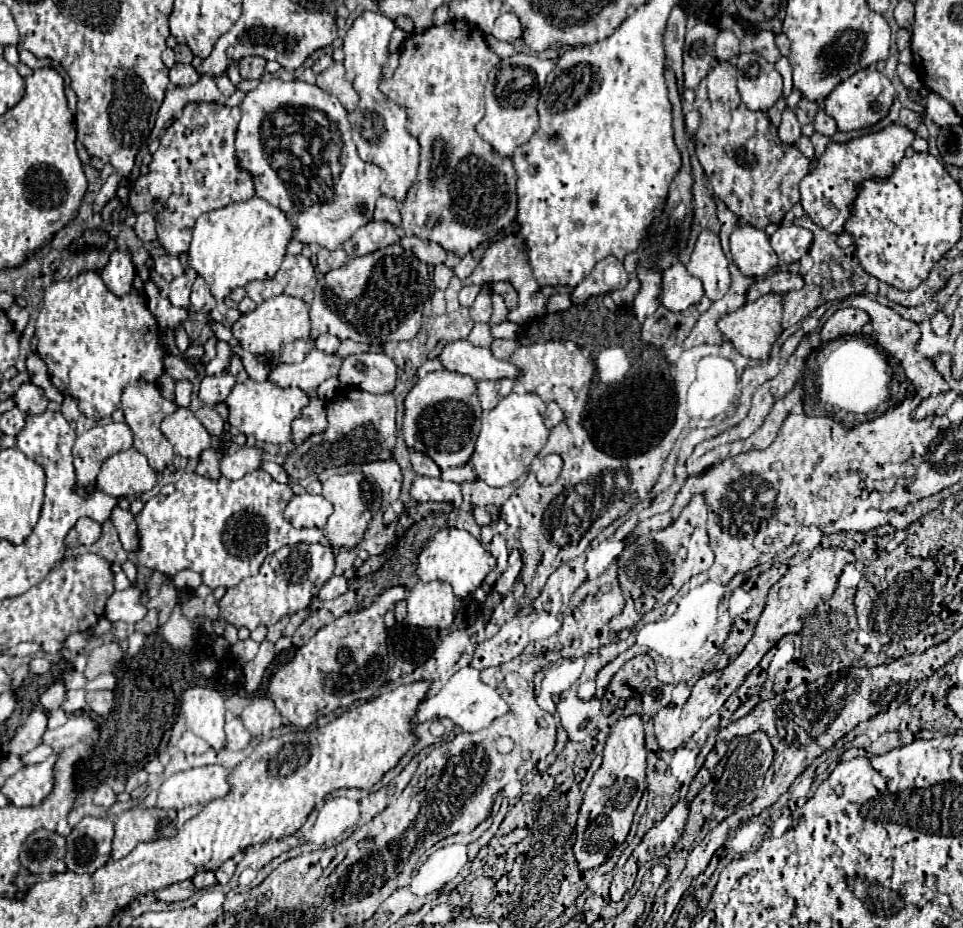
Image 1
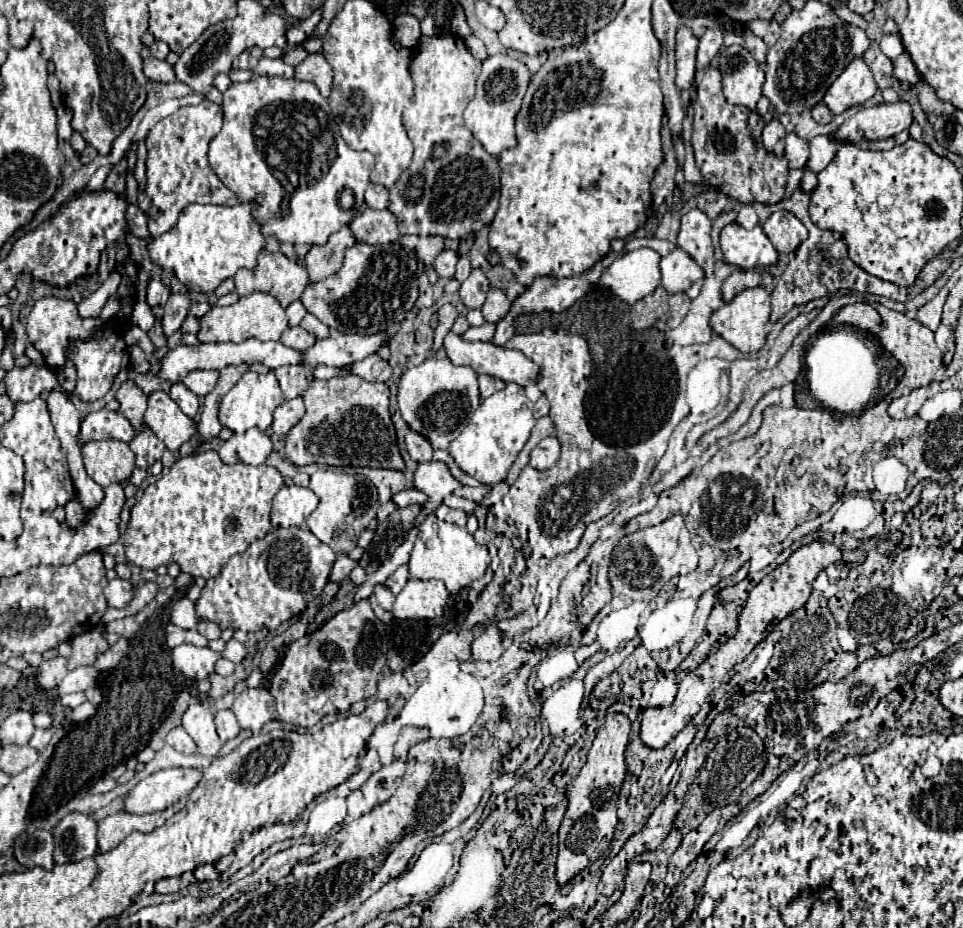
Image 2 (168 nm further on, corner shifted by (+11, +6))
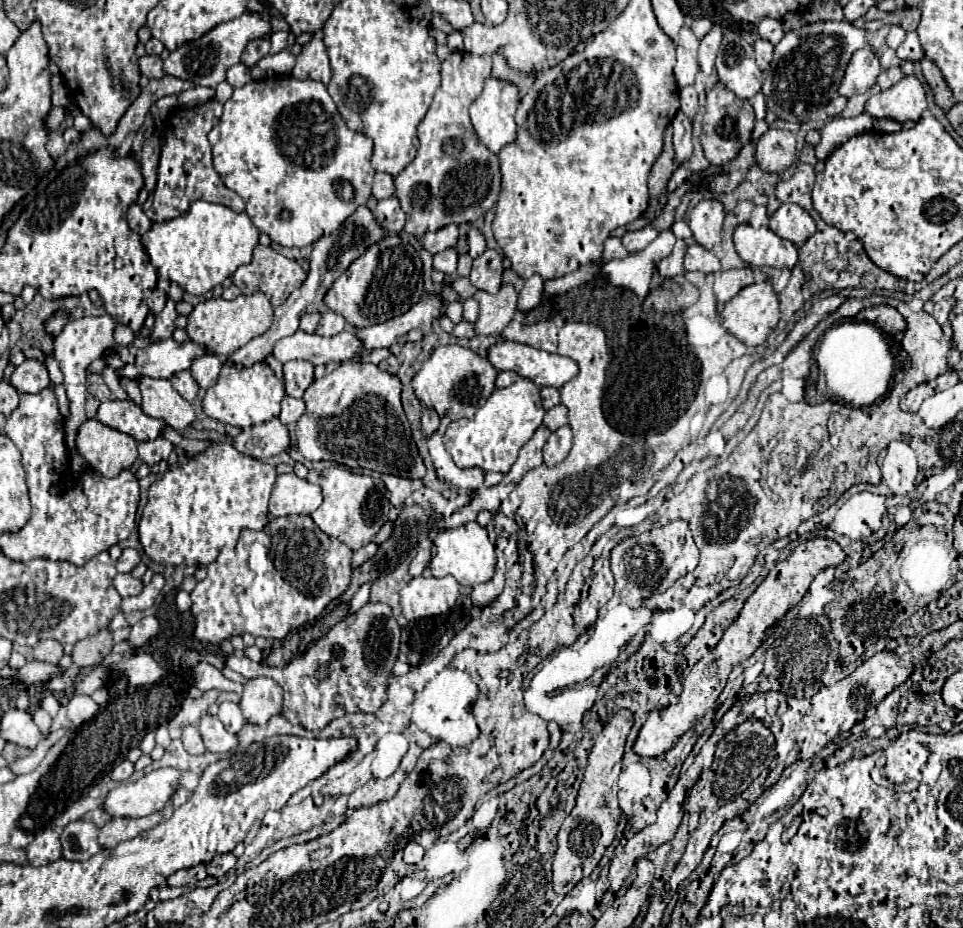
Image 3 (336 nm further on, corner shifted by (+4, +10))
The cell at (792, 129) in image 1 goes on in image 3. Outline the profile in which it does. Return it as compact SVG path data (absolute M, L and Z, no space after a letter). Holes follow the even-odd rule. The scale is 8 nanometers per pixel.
M768 129L756 143L756 165L762 171L782 175L794 161L796 139L790 131Z

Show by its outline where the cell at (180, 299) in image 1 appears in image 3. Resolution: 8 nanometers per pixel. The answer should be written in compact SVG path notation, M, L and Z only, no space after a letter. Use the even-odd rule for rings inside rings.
M156 289L150 297L148 297L148 309L150 309L150 313L152 315L158 315L162 309L164 309L164 305L166 305L166 293L164 291L160 291L160 289Z

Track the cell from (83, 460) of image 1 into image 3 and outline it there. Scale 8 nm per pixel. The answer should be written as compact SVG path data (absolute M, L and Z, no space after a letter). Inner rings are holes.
M132 399L126 401L106 401L98 409L98 421L132 435L136 441L150 441L160 437L166 423L162 419L148 417Z

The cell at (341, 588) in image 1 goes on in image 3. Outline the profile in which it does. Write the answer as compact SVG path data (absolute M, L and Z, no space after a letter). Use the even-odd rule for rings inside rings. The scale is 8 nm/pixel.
M368 543L366 547L354 551L354 557L352 557L352 567L360 567L364 561L368 561L370 557L374 557L374 553L378 551L378 545L376 543Z

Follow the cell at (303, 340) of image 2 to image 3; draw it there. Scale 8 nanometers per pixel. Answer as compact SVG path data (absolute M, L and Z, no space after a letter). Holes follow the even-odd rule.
M322 311L320 325L318 325L316 333L322 337L332 337L334 333L340 333L344 327L346 327L346 321L342 315L338 315L334 311Z

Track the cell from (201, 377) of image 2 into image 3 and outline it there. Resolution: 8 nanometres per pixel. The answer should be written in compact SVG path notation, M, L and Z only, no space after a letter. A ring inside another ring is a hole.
M202 355L196 357L190 365L190 373L196 379L196 383L202 389L208 389L210 385L214 385L214 381L218 381L218 373L220 373L222 361L216 355Z

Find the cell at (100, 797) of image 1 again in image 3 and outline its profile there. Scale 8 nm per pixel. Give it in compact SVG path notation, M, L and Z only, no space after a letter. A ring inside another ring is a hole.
M124 759L124 761L120 761L120 763L112 769L110 777L112 777L114 781L126 781L126 779L132 777L132 773L134 773L134 763L130 763L128 759Z

